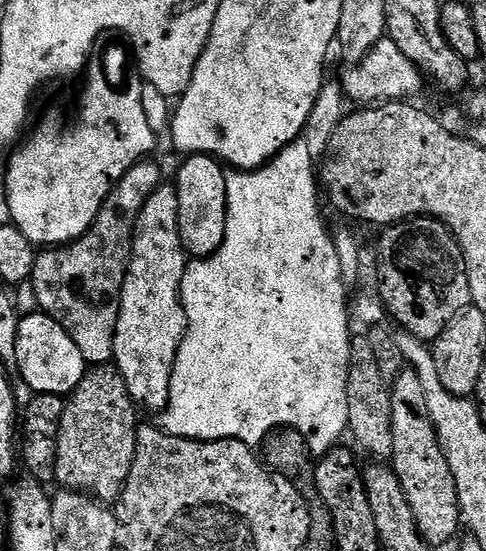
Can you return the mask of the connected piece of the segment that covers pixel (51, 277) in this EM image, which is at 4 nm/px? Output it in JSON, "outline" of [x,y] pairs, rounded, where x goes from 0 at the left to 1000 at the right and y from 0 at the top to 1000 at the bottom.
{"outline":[[[311,287],[290,289],[243,327],[218,358],[193,408],[148,441],[84,454],[70,474],[64,514],[76,534],[76,554],[169,633],[175,661],[214,662],[230,652],[235,604],[247,566],[247,534],[255,497],[272,468],[272,432],[292,372],[331,338],[329,303]]]}

